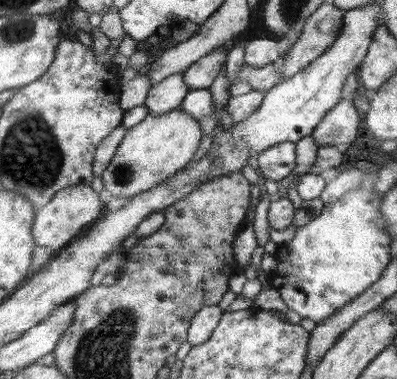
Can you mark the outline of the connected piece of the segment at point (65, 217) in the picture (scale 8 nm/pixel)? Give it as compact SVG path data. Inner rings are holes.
M79 183L61 189L46 205L36 209L32 224L32 238L34 238L36 246L42 246L52 251L62 250L84 229L84 225L100 218L104 212L105 203L100 200L100 194L94 191L90 185Z

